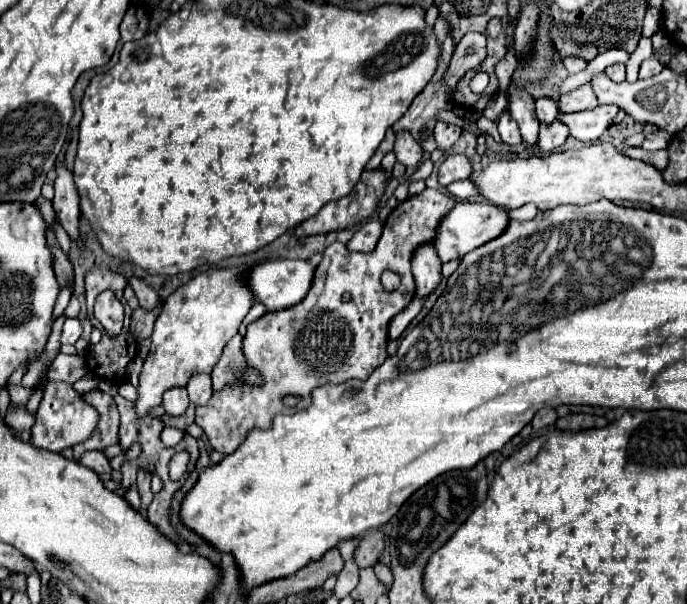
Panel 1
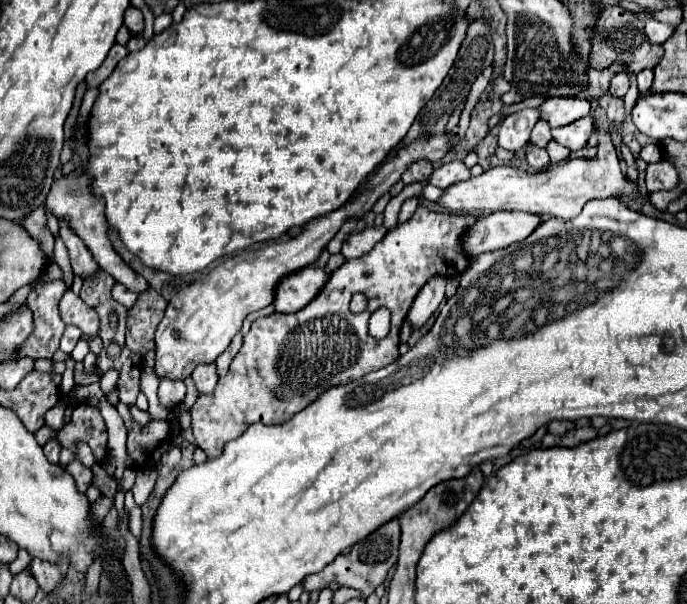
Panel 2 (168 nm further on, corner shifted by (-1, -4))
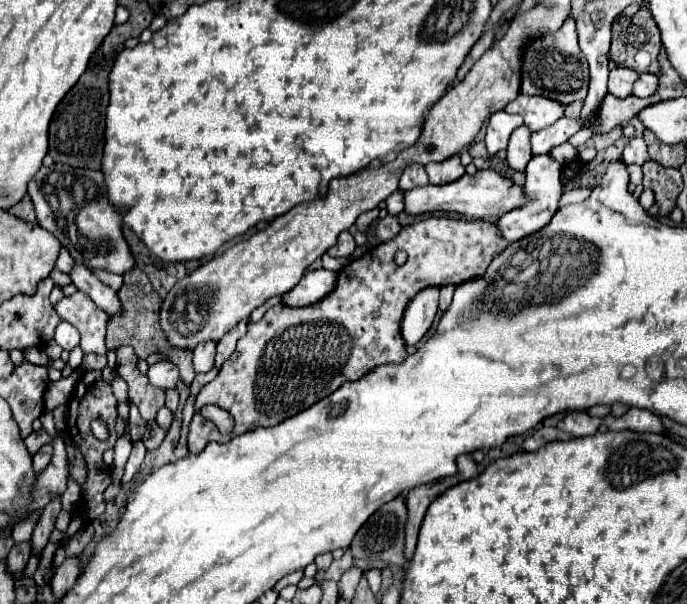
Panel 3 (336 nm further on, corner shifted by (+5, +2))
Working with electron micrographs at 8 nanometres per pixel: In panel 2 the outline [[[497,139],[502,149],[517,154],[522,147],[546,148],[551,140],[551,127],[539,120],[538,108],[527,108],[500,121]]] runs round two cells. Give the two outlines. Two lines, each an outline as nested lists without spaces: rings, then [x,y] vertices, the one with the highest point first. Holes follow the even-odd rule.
[[[527,108],[508,115],[499,123],[498,145],[502,149],[518,154],[518,149],[522,149],[522,147],[526,149],[527,140],[537,121],[539,121],[538,108]]]
[[[537,121],[532,128],[529,140],[527,140],[528,148],[546,148],[546,145],[551,140],[551,127],[547,126],[547,123]]]

